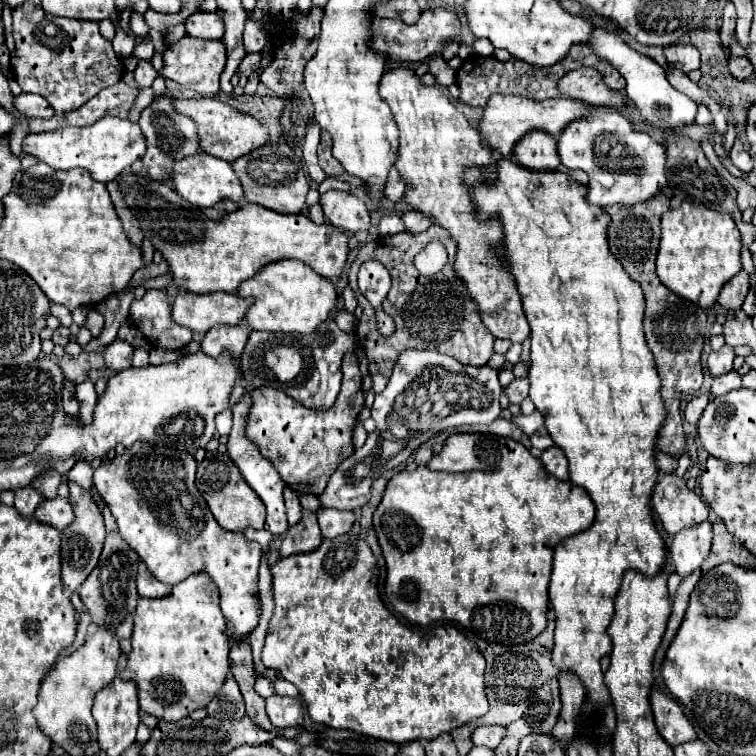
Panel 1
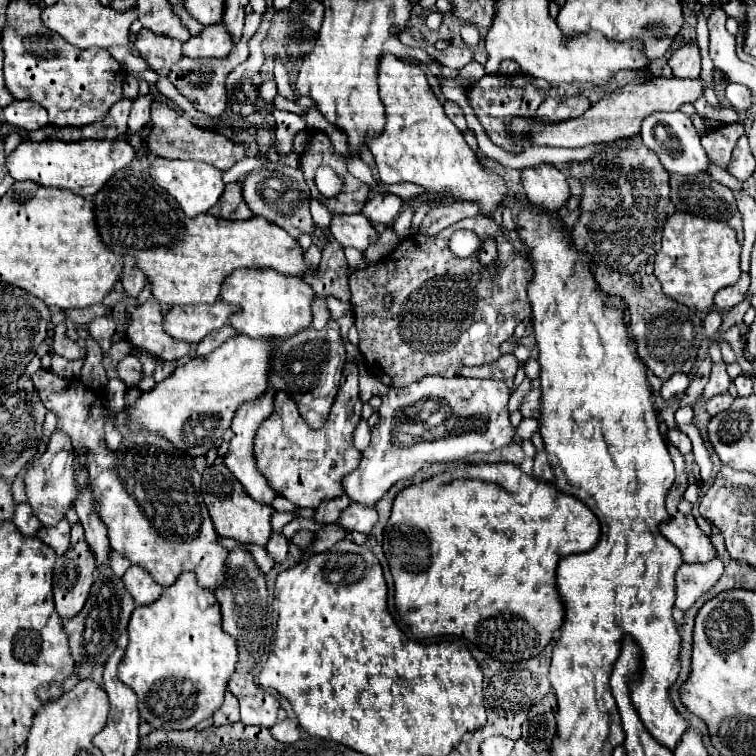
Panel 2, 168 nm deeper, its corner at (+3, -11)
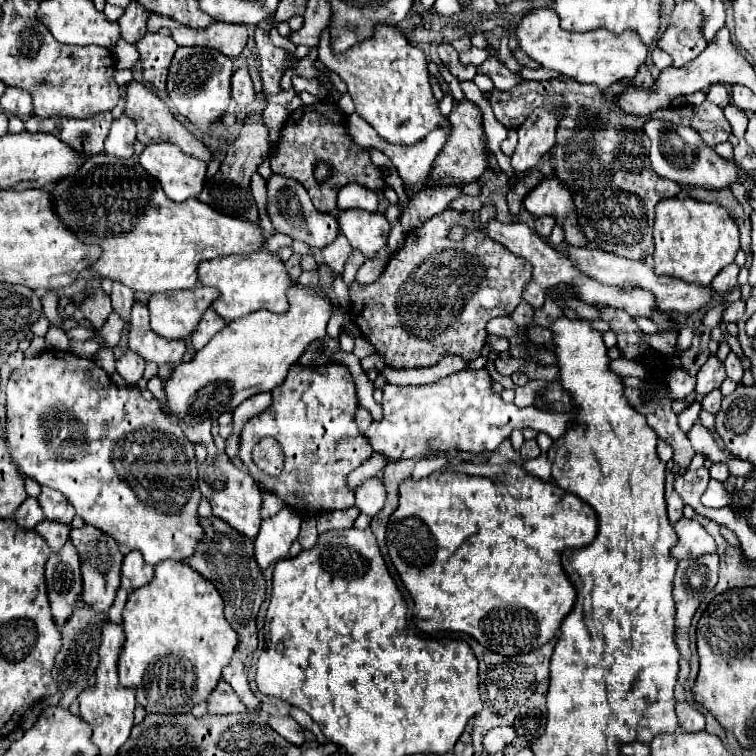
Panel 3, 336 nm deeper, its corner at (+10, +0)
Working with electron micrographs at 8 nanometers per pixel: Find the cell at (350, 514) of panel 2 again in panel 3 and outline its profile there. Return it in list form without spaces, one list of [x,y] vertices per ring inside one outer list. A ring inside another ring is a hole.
[[[380,478],[364,480],[362,486],[356,490],[356,506],[366,516],[376,516],[382,510],[384,498],[386,494],[384,494]]]

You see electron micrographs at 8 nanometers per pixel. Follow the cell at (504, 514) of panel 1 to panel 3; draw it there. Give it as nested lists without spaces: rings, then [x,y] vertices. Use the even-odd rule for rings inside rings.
[[[508,464],[506,478],[500,478],[500,480],[492,480],[492,478],[484,478],[484,476],[470,476],[464,472],[446,472],[446,470],[434,472],[422,480],[408,478],[400,484],[398,496],[400,496],[398,508],[388,520],[386,548],[388,548],[388,554],[390,554],[394,568],[400,574],[404,588],[410,592],[410,596],[414,600],[416,618],[430,624],[430,630],[424,630],[424,632],[436,632],[436,630],[466,632],[472,638],[476,638],[484,648],[488,648],[496,654],[504,654],[504,656],[514,656],[518,652],[530,652],[534,648],[540,648],[542,644],[546,644],[550,638],[556,636],[556,630],[560,628],[562,618],[570,612],[570,608],[574,606],[574,600],[576,600],[574,586],[568,582],[568,576],[562,570],[560,554],[566,548],[582,548],[582,546],[590,544],[596,536],[596,530],[598,530],[596,512],[586,502],[582,502],[578,496],[558,488],[552,480],[540,480],[540,478],[528,474],[518,464]]]

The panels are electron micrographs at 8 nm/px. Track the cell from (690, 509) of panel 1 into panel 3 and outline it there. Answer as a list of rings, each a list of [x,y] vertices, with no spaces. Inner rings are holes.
[[[682,518],[674,524],[674,530],[678,534],[678,544],[672,548],[672,556],[676,560],[700,556],[708,552],[716,552],[714,538],[692,518]]]

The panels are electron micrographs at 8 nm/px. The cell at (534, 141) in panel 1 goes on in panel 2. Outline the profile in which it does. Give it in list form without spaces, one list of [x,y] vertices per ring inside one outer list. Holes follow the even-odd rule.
[[[553,165],[523,169],[521,181],[527,191],[527,199],[531,207],[541,209],[545,213],[557,213],[567,205],[571,197],[567,177],[559,173]]]

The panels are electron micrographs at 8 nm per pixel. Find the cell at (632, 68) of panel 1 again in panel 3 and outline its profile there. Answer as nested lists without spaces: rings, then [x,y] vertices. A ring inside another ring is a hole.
[[[648,120],[644,124],[644,134],[650,138],[650,162],[658,176],[674,180],[682,186],[702,186],[702,188],[730,188],[732,182],[752,182],[746,174],[734,166],[732,160],[724,160],[716,156],[712,148],[708,148],[702,138],[690,126],[666,124],[662,120]]]

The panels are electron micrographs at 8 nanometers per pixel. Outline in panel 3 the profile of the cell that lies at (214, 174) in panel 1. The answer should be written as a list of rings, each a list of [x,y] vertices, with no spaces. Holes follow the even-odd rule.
[[[148,144],[144,148],[144,152],[140,154],[140,164],[146,168],[146,172],[150,172],[150,176],[154,176],[162,184],[166,196],[174,202],[184,202],[188,198],[196,198],[202,192],[204,182],[206,182],[208,164],[180,152],[178,146],[174,146],[174,144]]]

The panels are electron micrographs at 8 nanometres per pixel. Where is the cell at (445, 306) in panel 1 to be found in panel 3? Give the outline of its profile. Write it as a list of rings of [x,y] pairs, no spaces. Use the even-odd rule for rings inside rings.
[[[484,204],[476,212],[458,212],[442,210],[432,216],[420,228],[414,228],[406,234],[402,248],[390,258],[386,272],[372,284],[350,284],[350,320],[358,326],[360,334],[376,348],[376,354],[394,368],[428,368],[438,364],[446,354],[458,354],[466,360],[476,360],[486,342],[486,324],[498,316],[510,316],[516,306],[522,302],[522,292],[532,278],[528,260],[514,256],[506,246],[494,242],[484,234],[482,226],[496,218],[496,208]],[[450,224],[464,224],[470,232],[464,244],[452,246],[446,238]]]

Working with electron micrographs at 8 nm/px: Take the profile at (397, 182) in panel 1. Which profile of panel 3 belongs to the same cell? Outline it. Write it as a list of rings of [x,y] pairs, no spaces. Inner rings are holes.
[[[346,184],[338,192],[338,208],[362,208],[368,212],[378,212],[378,194],[358,184]]]

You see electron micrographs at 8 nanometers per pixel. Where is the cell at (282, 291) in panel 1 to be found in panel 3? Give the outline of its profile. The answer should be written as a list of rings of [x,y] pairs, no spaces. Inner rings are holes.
[[[262,250],[258,254],[232,254],[232,256],[212,258],[200,264],[198,280],[202,286],[212,286],[220,290],[220,298],[212,304],[212,308],[226,322],[238,320],[256,310],[268,310],[274,314],[284,314],[288,310],[286,292],[292,286],[292,280],[278,254]]]

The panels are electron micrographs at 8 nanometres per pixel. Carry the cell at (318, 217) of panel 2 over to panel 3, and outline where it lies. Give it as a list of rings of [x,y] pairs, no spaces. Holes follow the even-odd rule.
[[[338,234],[334,242],[330,242],[330,244],[326,244],[326,246],[322,248],[322,256],[324,256],[324,262],[326,262],[330,268],[334,268],[336,272],[342,272],[344,262],[346,262],[348,256],[350,256],[350,250],[352,250],[352,248],[350,248],[350,244],[346,242],[346,238],[344,238],[342,234]]]

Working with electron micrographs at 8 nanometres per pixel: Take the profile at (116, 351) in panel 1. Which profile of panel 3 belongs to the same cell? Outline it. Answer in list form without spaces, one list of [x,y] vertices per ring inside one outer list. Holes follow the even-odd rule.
[[[126,350],[126,352],[118,358],[118,362],[116,362],[116,372],[118,372],[128,384],[136,384],[136,382],[142,378],[144,366],[146,366],[146,362],[144,362],[138,354]]]

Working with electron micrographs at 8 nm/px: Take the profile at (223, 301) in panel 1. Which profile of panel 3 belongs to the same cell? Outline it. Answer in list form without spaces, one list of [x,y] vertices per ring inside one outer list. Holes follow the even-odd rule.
[[[206,286],[190,288],[190,292],[164,292],[162,296],[150,296],[150,326],[166,340],[186,340],[218,296],[216,288]]]

